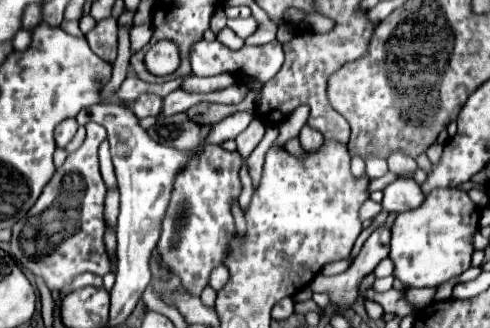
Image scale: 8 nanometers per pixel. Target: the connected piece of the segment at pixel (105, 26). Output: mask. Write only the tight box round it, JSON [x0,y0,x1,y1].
[86,17,118,61]

